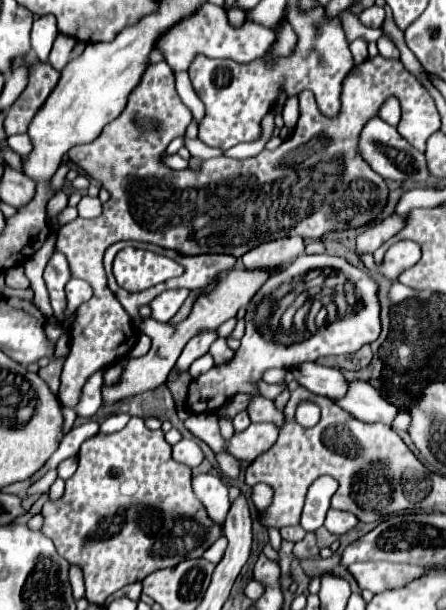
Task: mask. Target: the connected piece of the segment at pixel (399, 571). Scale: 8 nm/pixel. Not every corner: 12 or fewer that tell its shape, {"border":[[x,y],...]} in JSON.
{"border":[[353,563],[361,589],[381,593],[403,587],[429,567]]}

